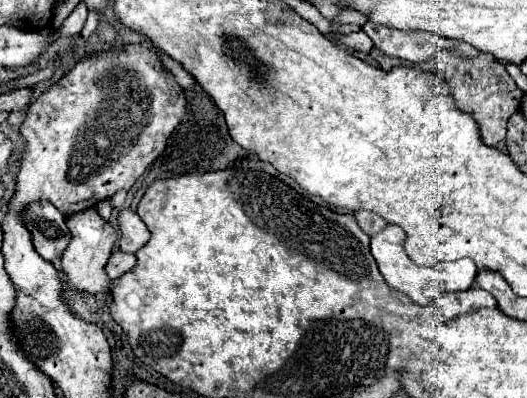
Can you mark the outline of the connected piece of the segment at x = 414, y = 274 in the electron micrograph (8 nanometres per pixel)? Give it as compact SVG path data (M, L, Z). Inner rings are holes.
M393 224L385 226L379 234L375 234L371 238L371 254L377 260L379 272L389 282L391 288L407 294L413 302L425 306L425 304L435 302L437 298L441 298L447 292L461 292L461 290L467 290L467 288L473 286L479 268L475 266L475 262L471 258L461 258L461 260L455 260L455 262L441 262L441 264L431 266L431 268L417 266L405 254L403 238L405 238L405 232L399 226L393 226Z

